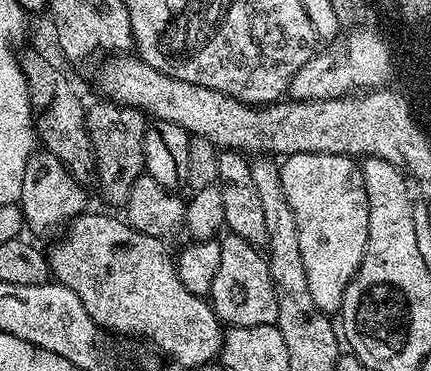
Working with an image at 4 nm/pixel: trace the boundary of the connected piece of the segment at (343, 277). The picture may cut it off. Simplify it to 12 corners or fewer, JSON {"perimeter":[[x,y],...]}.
{"perimeter":[[350,156],[279,164],[309,294],[342,309],[363,264],[369,198]]}

